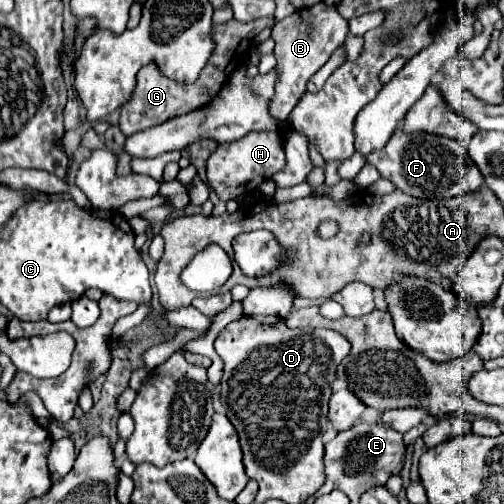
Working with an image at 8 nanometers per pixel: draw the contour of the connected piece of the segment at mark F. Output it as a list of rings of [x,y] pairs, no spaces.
[[[396,130],[380,152],[368,156],[368,162],[376,166],[384,178],[392,180],[398,190],[416,198],[454,198],[476,192],[484,184],[484,176],[468,156],[464,144],[442,136],[428,136],[424,132],[408,136],[402,130]]]

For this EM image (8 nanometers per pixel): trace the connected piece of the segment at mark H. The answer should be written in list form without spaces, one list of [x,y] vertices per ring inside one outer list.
[[[250,132],[248,136],[220,144],[218,150],[208,158],[208,182],[212,190],[222,198],[222,200],[232,200],[242,196],[244,192],[254,192],[264,180],[272,178],[276,172],[280,172],[286,164],[284,158],[284,144],[278,134],[272,132]]]

